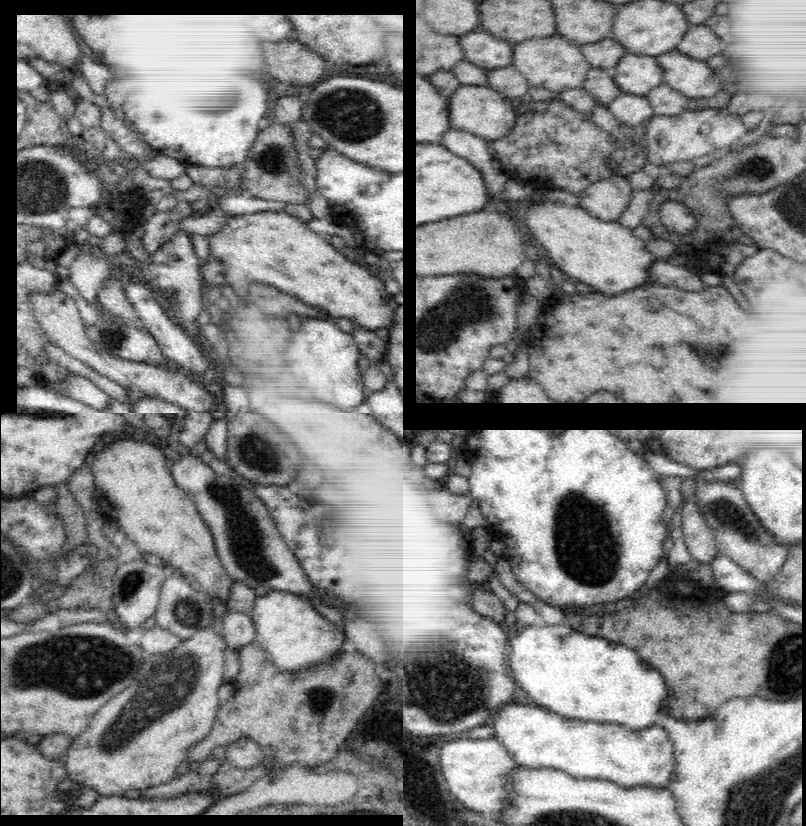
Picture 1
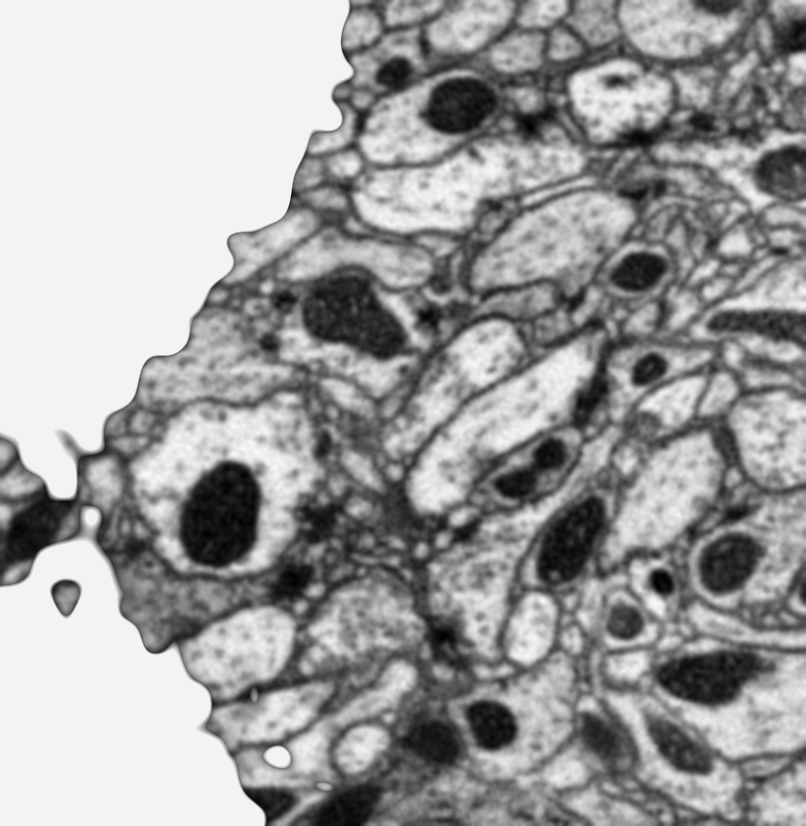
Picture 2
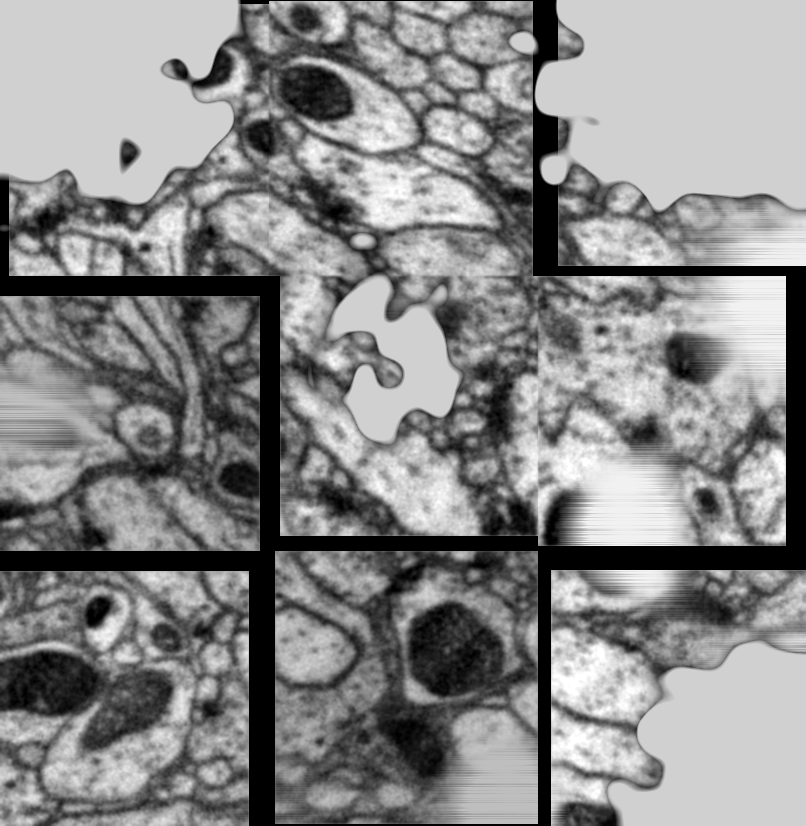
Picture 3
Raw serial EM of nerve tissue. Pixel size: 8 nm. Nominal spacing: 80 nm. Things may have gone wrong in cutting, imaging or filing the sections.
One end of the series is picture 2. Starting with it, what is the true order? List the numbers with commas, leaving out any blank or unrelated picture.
2, 1, 3

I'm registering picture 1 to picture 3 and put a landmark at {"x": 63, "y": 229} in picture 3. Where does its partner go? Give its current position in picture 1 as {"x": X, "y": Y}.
{"x": 71, "y": 258}

